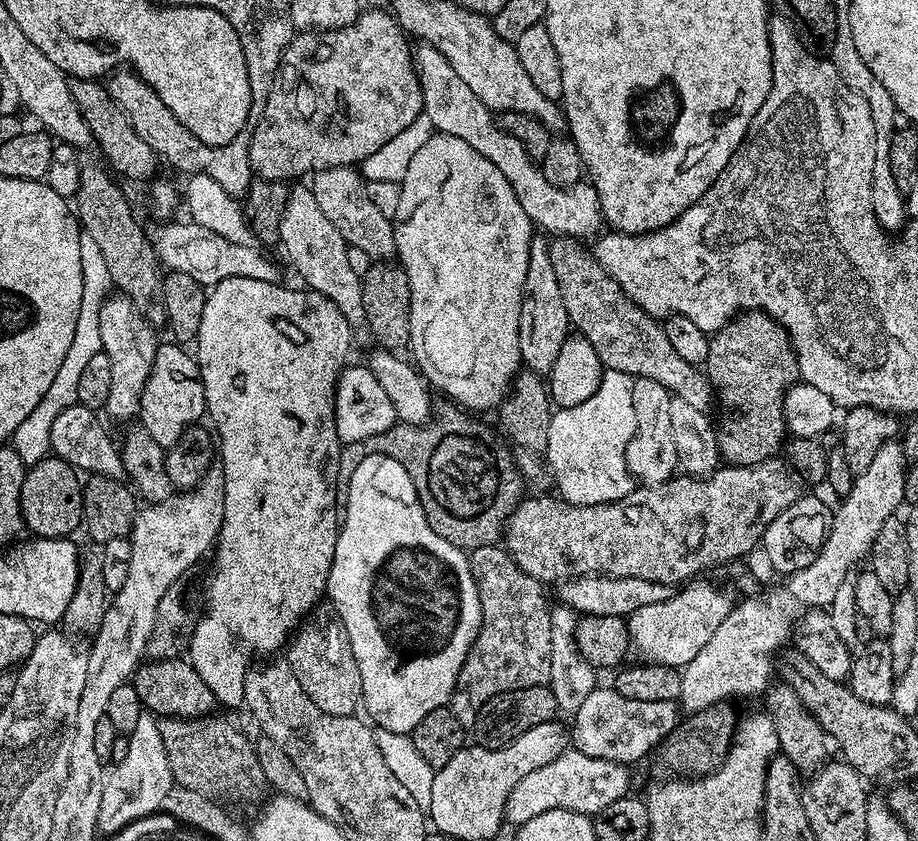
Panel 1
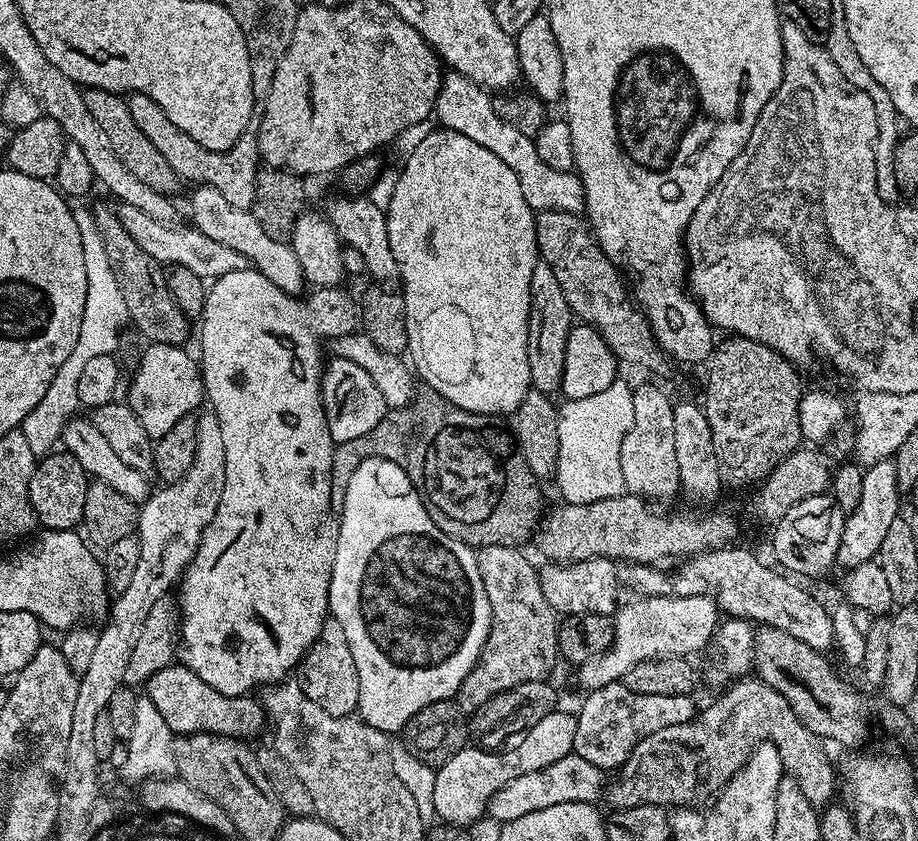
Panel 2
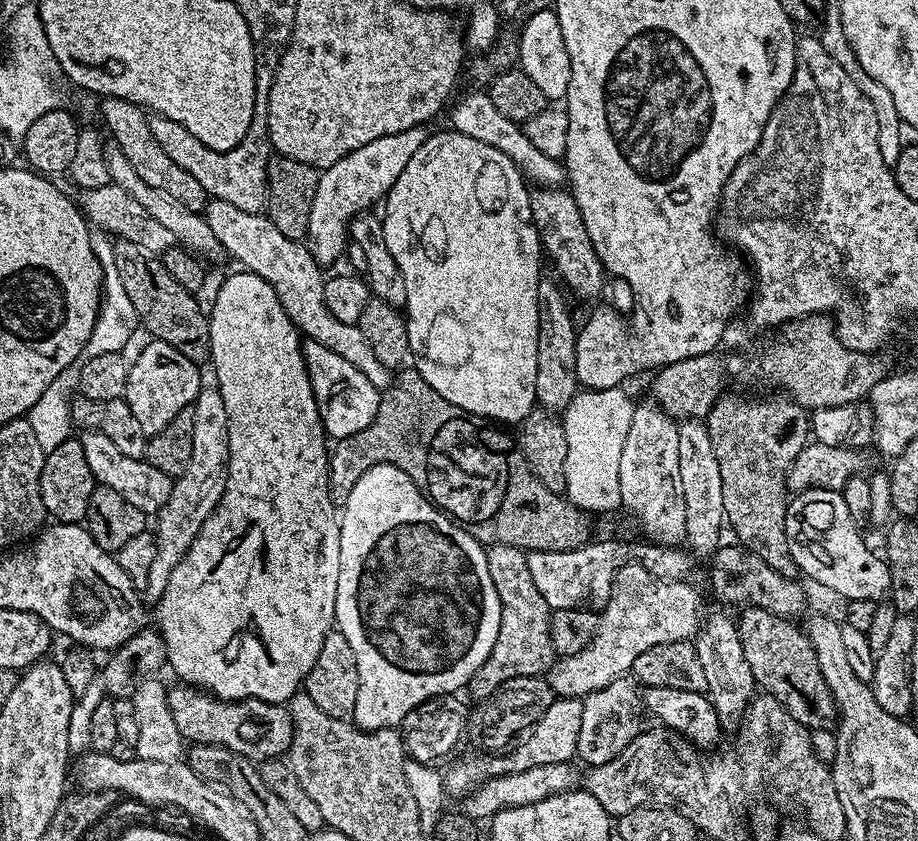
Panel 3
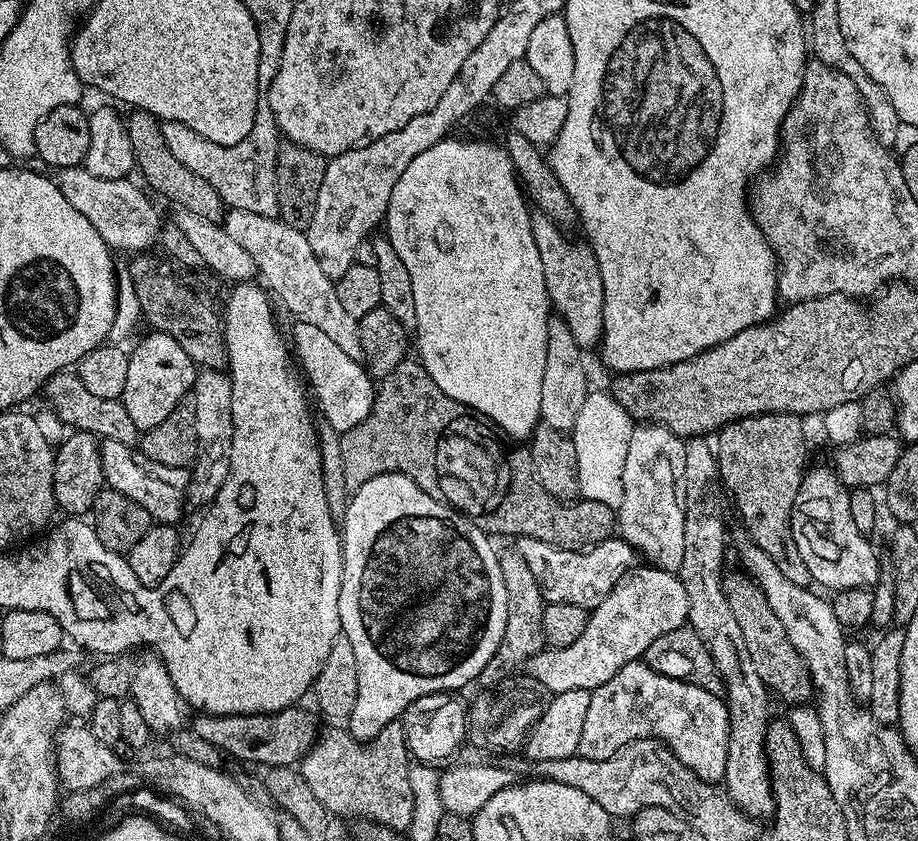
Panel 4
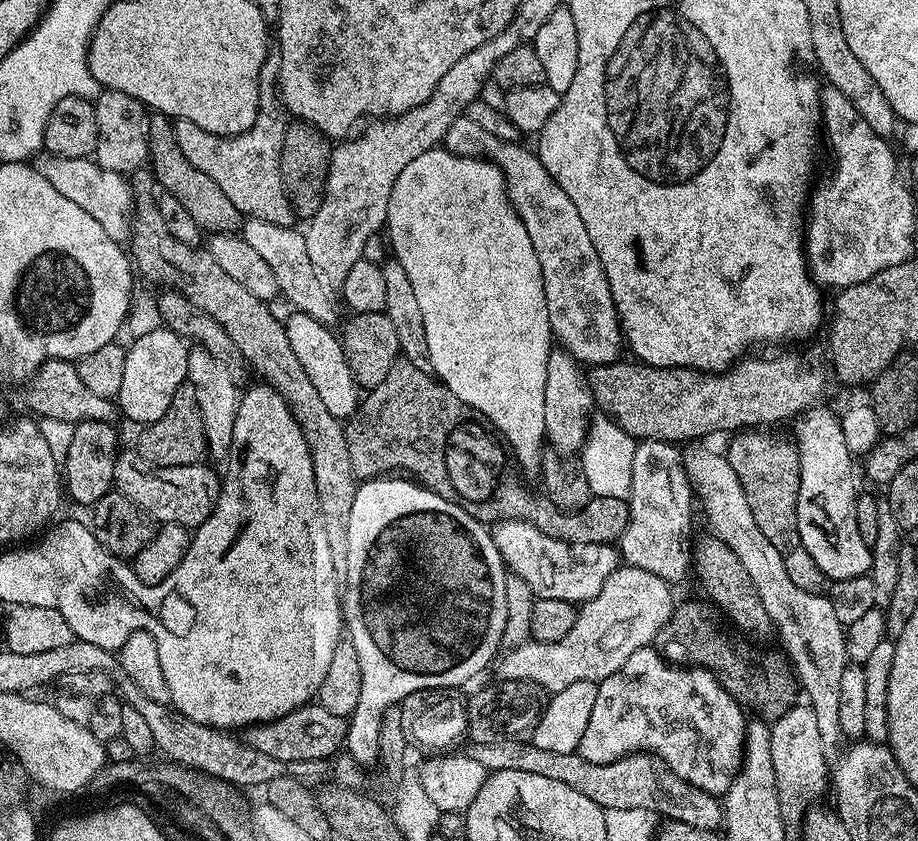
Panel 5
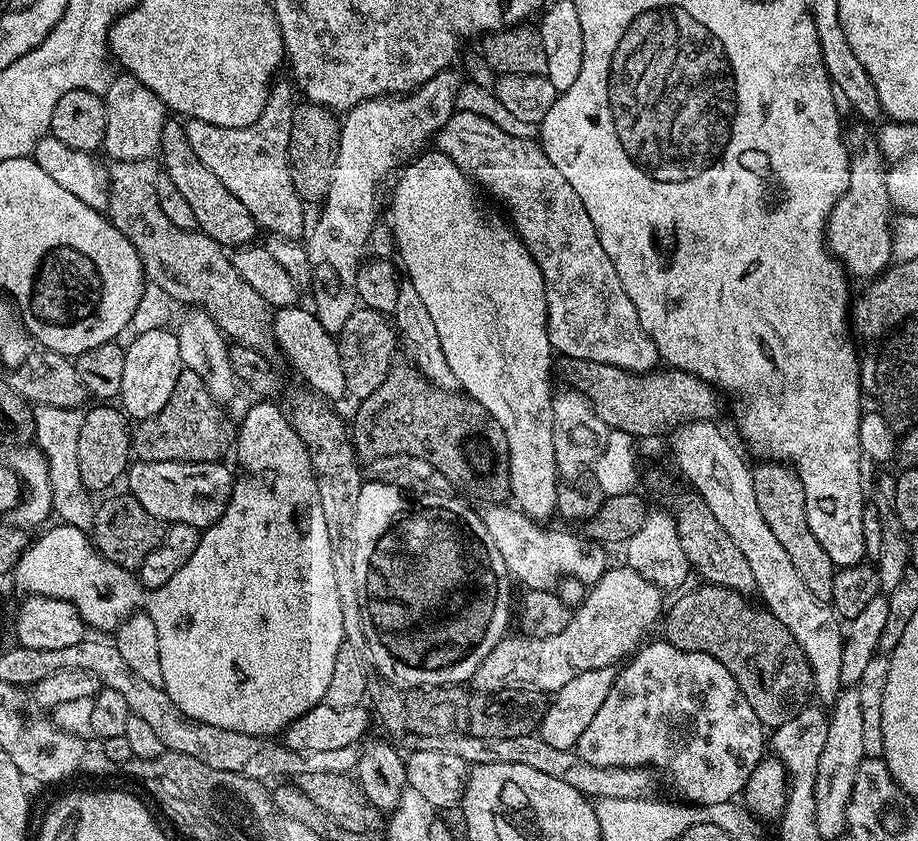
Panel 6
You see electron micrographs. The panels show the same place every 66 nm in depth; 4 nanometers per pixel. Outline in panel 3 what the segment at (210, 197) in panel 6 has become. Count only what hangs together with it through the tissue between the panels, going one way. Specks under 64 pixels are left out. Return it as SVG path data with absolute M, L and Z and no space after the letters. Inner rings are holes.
M113 96L103 97L99 102L101 103L100 116L104 119L104 124L113 138L116 139L113 140L115 147L120 149L126 162L130 162L130 166L134 166L134 174L138 174L138 178L142 178L142 182L146 182L146 186L154 186L157 190L164 191L165 194L171 194L174 202L182 202L182 206L186 206L186 210L203 213L210 201L208 192L202 190L198 178L193 178L187 170L182 170L182 166L176 165L164 153L162 145L150 131L149 115L145 109L138 104L131 104L128 100Z

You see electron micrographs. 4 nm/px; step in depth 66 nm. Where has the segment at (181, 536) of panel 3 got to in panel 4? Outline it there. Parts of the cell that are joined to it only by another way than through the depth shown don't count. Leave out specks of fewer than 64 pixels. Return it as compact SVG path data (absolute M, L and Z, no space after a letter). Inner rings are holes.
M197 371L190 400L194 404L194 430L198 434L198 450L196 463L190 468L187 499L189 505L211 504L228 477L232 435L234 434L234 414L230 408L231 389L232 384L223 371Z

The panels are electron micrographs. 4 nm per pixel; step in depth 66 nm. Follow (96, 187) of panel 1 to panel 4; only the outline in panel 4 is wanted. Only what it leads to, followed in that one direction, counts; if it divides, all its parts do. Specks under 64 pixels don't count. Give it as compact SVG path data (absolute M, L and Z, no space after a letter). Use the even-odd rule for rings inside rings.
M147 255L135 257L130 264L128 279L138 294L143 319L151 329L170 335L198 366L209 371L223 371L227 365L223 323L216 313L188 287L164 272L152 270Z

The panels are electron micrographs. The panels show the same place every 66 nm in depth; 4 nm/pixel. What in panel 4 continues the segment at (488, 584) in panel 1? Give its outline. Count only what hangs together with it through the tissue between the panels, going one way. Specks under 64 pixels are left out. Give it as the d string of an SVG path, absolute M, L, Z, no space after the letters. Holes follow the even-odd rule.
M519 550L512 552L501 551L499 553L502 566L502 582L506 582L506 602L508 613L506 614L506 634L502 634L502 642L498 642L498 650L494 650L494 658L482 666L478 680L484 688L492 688L498 682L502 682L507 676L513 675L516 668L525 663L528 657L536 652L543 652L546 645L542 634L542 614L546 603L542 590L538 586L530 566L522 558Z

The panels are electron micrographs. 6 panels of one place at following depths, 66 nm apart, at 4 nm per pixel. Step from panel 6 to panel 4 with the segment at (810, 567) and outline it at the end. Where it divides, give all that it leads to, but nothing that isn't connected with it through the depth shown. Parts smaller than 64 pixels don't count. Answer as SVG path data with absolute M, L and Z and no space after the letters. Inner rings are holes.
M771 412L765 416L751 416L730 422L725 428L720 429L714 440L714 451L716 453L716 464L720 467L720 479L723 487L732 495L732 504L744 523L747 539L753 540L770 558L774 558L778 570L782 575L790 578L803 588L813 583L810 574L810 566L802 559L805 549L798 539L797 533L792 532L792 507L797 507L801 499L800 483L804 481L806 467L804 468L804 455L808 452L808 444L804 441L804 424L801 417L792 412Z

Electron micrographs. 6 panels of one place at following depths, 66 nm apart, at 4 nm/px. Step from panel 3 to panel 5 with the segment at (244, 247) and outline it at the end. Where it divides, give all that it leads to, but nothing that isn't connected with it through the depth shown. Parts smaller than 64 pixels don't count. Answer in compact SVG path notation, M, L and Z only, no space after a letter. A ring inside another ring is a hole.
M249 217L243 221L240 236L249 243L251 247L267 263L274 276L278 278L281 295L292 304L295 311L310 314L316 321L329 326L335 325L338 318L338 306L329 289L324 287L318 278L317 270L307 253L304 232L297 227L277 226L272 222L264 222L261 219Z

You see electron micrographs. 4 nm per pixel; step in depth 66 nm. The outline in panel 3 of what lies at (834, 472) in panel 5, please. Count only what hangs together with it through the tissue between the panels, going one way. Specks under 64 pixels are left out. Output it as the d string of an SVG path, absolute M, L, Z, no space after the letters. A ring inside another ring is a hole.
M807 488L799 493L798 500L804 503L804 508L789 507L786 514L786 538L788 552L794 558L797 569L805 572L816 584L829 588L841 596L841 601L847 602L856 599L870 599L879 602L889 595L890 570L887 560L876 556L864 545L860 538L858 522L850 518L850 510L846 510L843 491L835 492L829 488Z

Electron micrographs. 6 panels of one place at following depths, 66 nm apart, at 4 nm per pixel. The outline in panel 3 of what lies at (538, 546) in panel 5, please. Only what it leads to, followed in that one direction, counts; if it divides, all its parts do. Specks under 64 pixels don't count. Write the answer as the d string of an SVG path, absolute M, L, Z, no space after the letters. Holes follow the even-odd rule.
M620 540L589 542L582 548L565 552L529 552L528 565L534 586L546 598L553 610L557 608L591 608L602 610L610 602L618 584L618 573L628 564L640 563L652 576L660 580L687 581L692 572L693 557L681 547L644 544L623 544Z

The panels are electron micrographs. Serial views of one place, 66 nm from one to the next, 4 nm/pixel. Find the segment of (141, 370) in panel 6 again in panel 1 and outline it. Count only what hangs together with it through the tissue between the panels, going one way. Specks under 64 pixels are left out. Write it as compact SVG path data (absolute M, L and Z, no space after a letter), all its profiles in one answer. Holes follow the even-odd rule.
M161 343L156 349L154 366L150 378L146 378L138 413L138 424L165 450L172 448L187 428L199 425L206 416L204 387L195 355L187 347L167 343Z

